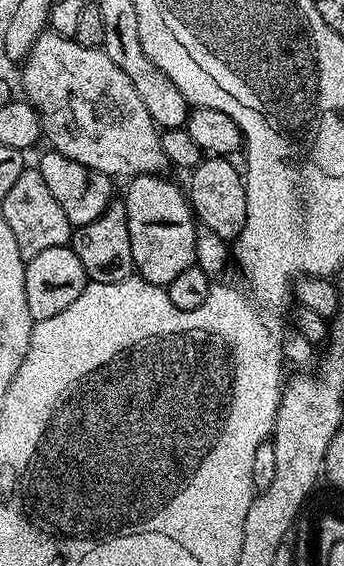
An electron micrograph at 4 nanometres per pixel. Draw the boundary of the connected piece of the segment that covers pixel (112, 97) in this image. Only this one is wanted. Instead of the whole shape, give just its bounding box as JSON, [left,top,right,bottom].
[22,33,165,177]

